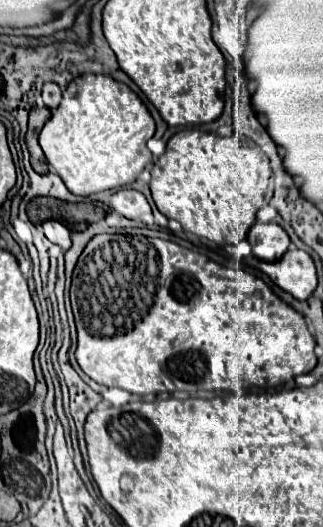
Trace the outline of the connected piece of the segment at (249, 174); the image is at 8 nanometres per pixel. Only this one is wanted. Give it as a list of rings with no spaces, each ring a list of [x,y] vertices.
[[[184,129],[168,141],[166,153],[154,163],[150,191],[158,211],[176,219],[184,231],[228,245],[246,239],[258,209],[270,203],[274,175],[266,153],[254,141]]]

